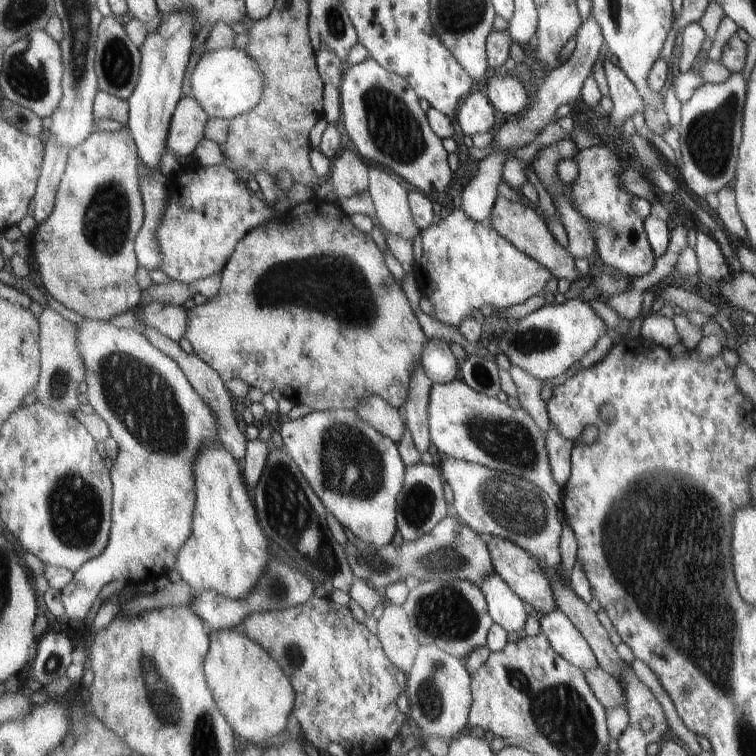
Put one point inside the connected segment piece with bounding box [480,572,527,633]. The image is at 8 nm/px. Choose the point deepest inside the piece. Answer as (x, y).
(505, 607)

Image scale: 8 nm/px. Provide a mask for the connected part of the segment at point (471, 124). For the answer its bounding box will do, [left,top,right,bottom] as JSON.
[456,92,497,136]

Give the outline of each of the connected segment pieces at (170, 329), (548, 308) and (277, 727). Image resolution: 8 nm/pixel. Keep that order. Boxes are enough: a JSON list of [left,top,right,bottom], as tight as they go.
[[135,302,190,343],[498,300,605,381],[205,628,295,746]]

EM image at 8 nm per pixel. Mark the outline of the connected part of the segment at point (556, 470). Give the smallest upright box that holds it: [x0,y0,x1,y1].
[545,428,571,488]

